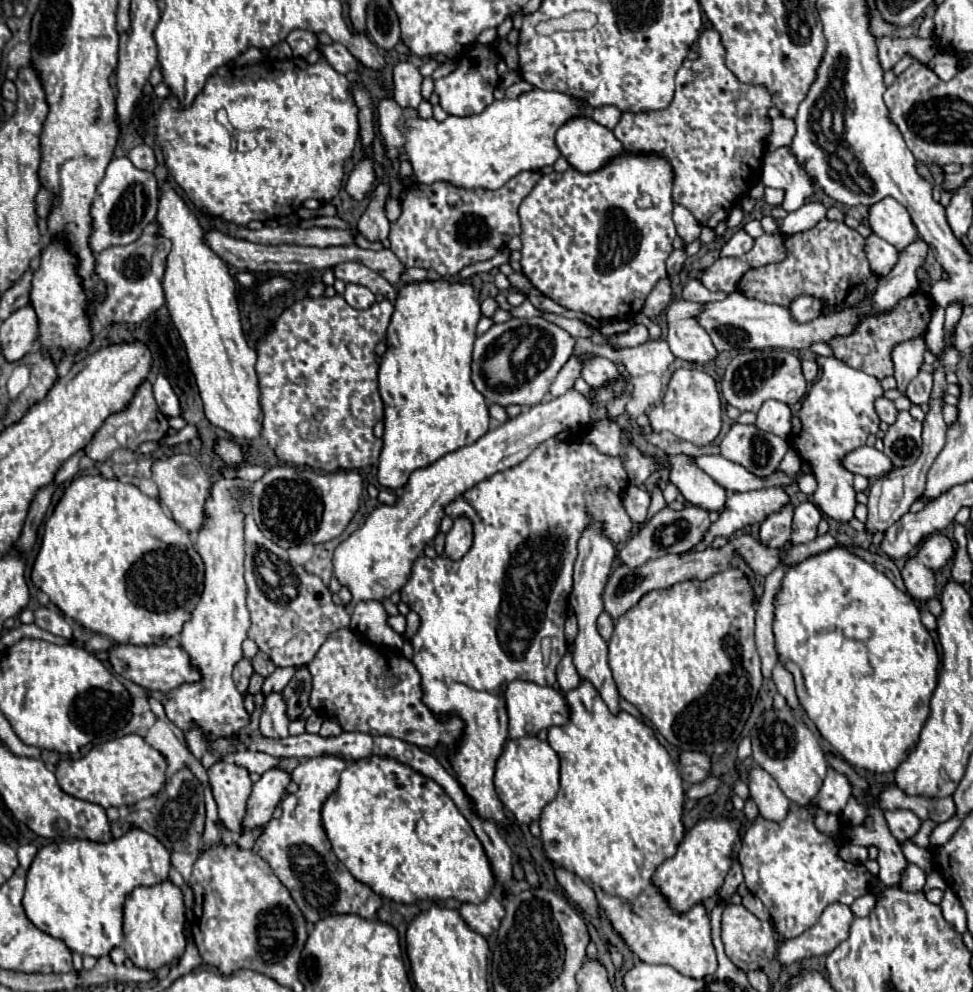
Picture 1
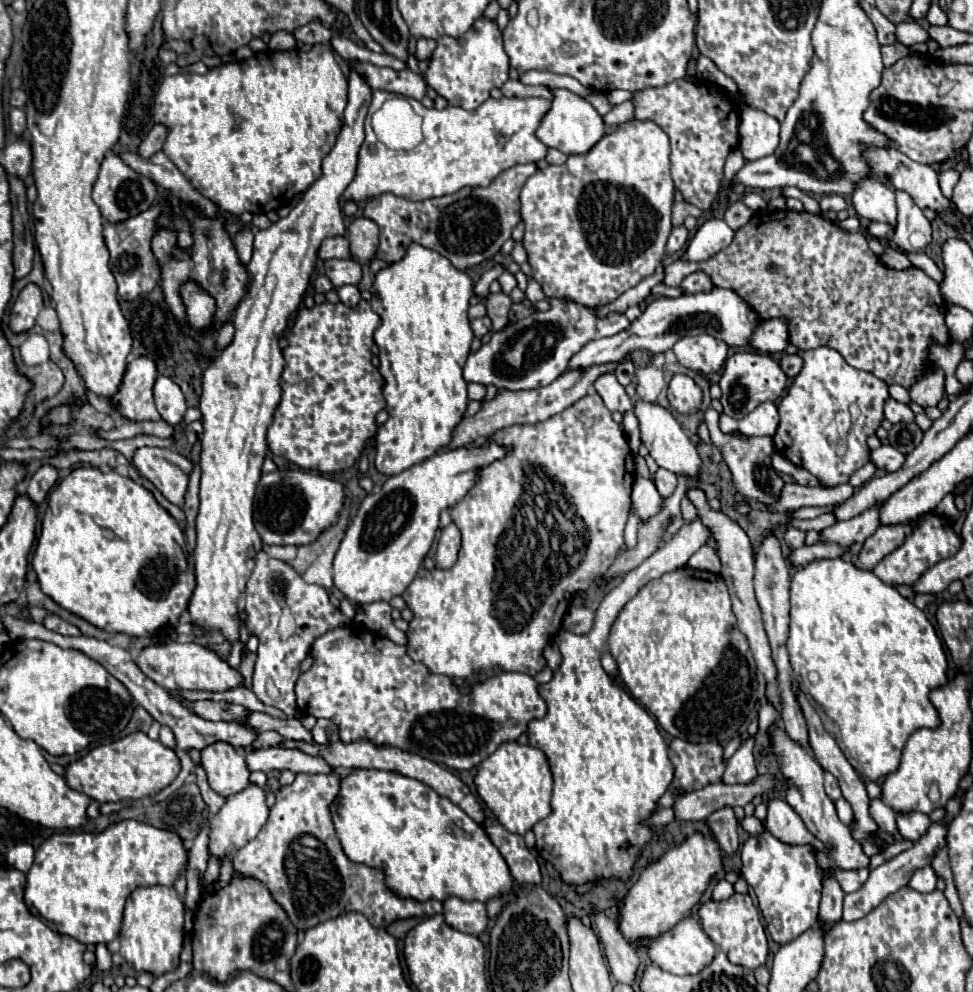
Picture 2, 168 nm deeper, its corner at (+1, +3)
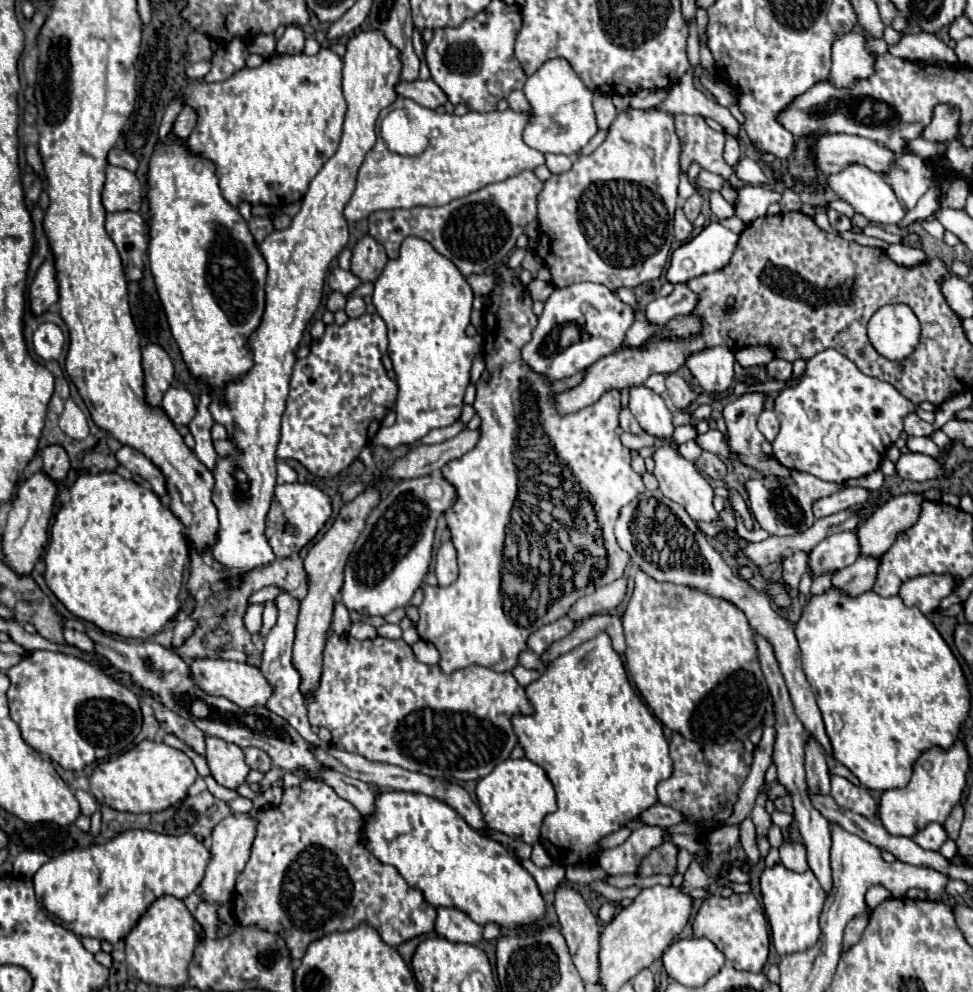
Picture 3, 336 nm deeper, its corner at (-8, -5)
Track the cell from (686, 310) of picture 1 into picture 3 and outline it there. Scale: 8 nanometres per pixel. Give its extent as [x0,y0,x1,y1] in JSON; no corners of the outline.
[686,346,734,392]

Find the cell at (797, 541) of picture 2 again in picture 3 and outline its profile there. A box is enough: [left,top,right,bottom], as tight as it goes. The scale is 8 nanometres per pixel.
[784,552,808,588]

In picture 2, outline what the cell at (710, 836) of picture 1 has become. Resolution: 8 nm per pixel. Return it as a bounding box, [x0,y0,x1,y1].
[617,834,723,946]

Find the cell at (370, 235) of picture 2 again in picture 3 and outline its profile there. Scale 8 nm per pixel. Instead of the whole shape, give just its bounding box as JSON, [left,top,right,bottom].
[352,234,388,282]

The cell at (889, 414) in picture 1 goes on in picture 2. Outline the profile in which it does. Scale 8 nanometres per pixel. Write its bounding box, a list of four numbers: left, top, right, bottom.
[885,398,915,424]

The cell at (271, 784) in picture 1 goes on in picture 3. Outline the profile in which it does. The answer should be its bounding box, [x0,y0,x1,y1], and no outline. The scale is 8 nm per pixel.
[202,812,258,904]

